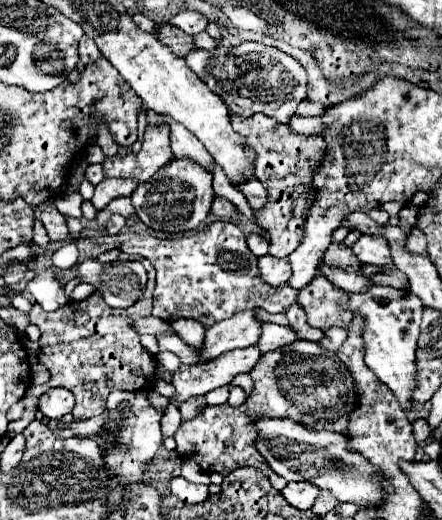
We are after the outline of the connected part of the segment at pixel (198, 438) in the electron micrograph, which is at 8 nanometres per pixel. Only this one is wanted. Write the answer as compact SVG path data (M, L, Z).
M309 340L293 342L291 346L283 346L283 350L263 354L259 366L255 366L249 376L253 378L253 390L245 404L239 408L231 408L228 403L207 406L197 414L197 418L183 420L173 436L177 442L175 452L181 458L195 460L205 472L219 472L223 476L235 468L253 466L269 478L275 490L281 490L287 480L275 474L267 466L267 460L259 454L255 446L255 422L259 418L293 418L295 422L303 422L309 430L347 434L349 416L357 408L355 380L335 352L329 352L319 342Z

